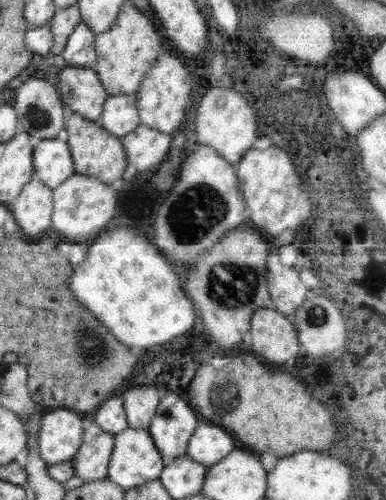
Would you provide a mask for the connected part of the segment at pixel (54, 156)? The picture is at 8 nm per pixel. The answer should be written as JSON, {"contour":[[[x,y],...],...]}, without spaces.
{"contour":[[[40,139],[34,151],[35,178],[54,190],[60,188],[76,173],[74,154],[68,141]]]}

